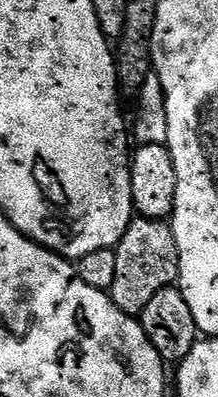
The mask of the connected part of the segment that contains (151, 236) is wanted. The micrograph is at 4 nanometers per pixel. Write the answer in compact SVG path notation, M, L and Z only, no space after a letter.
M134 217L127 232L123 232L113 256L111 297L122 315L140 315L151 304L151 296L155 296L155 292L168 290L177 281L177 245L168 221L156 217Z

